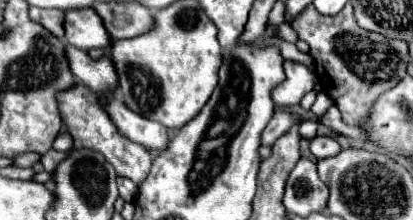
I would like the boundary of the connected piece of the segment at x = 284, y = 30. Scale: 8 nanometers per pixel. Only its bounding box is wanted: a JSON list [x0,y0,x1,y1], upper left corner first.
[274,23,298,43]

